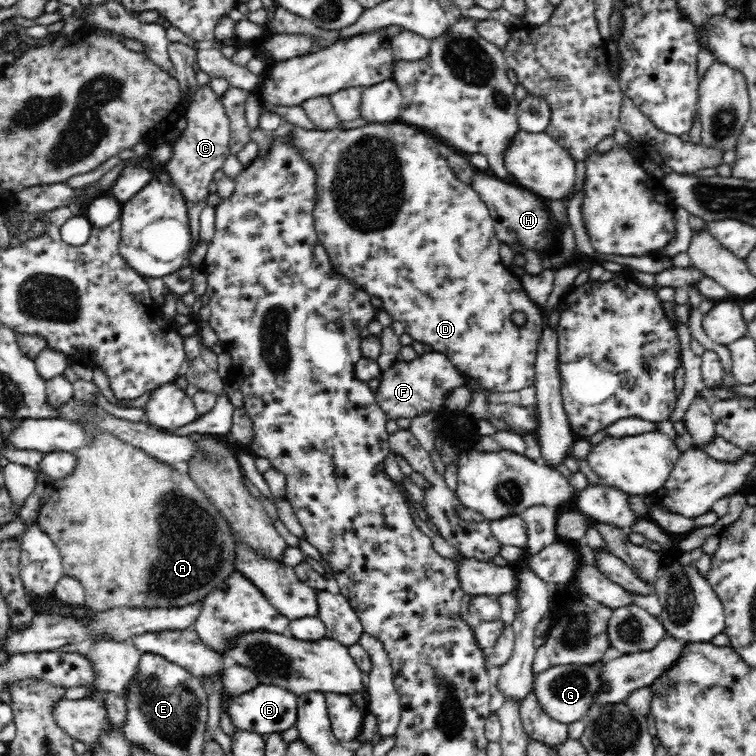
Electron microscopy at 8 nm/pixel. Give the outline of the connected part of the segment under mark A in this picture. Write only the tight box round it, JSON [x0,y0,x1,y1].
[36,425,236,612]

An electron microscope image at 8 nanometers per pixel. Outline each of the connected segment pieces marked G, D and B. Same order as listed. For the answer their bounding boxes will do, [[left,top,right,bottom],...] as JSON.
[[533,663,603,725],[285,121,546,393],[219,682,297,735]]

